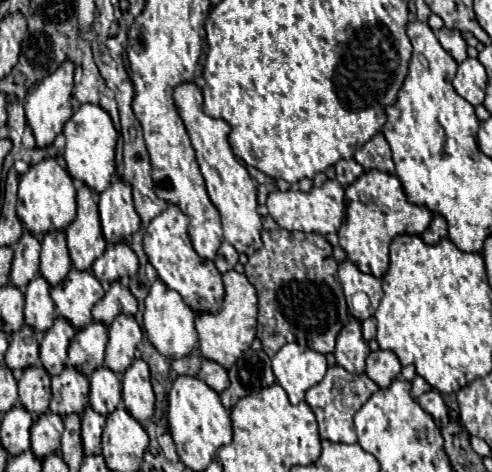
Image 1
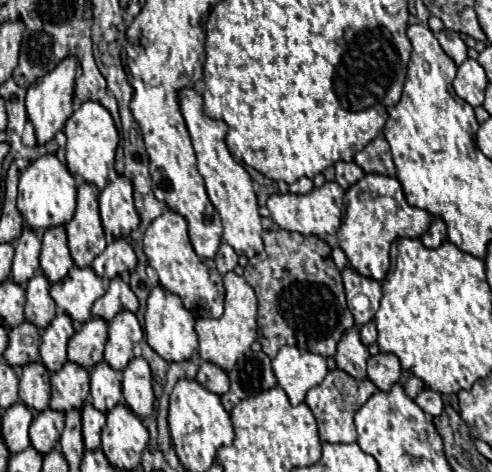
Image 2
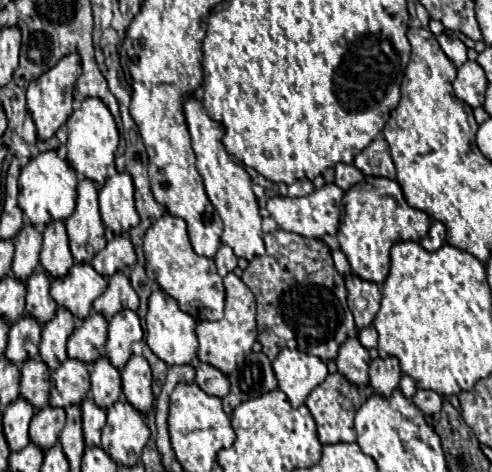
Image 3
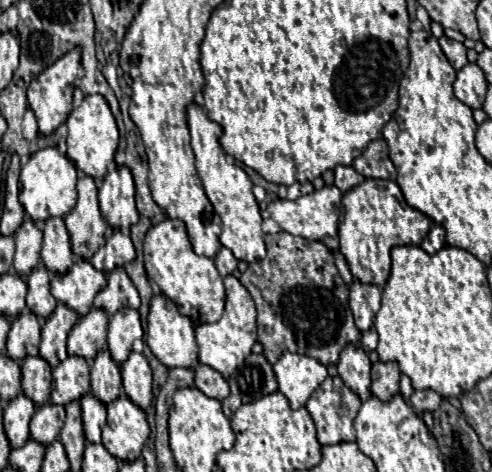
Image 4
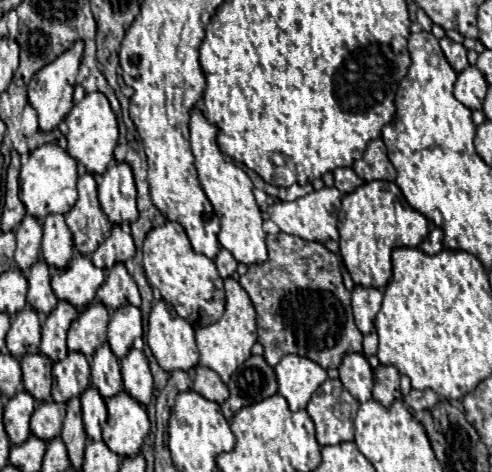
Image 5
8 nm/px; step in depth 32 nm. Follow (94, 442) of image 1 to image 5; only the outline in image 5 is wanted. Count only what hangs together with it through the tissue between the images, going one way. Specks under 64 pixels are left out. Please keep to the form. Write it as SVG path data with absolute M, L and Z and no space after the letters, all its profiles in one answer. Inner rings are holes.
M88 388L82 396L82 418L84 418L84 430L88 434L88 438L92 440L100 440L100 428L106 422L106 402L102 400L102 396L98 394L96 388Z

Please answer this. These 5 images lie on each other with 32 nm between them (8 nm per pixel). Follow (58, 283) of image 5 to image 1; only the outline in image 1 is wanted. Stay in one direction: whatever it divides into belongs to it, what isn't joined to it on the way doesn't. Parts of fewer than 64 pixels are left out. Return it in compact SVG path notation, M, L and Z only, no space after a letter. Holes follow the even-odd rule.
M72 268L62 284L50 290L56 310L68 324L74 328L84 328L84 324L92 322L92 306L100 296L104 296L104 288L100 280L90 272L80 272Z

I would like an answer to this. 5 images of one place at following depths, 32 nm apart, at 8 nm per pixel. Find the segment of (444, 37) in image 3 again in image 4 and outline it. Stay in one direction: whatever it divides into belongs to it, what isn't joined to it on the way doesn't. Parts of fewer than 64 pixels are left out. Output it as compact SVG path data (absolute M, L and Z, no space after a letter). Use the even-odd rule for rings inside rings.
M448 36L438 38L438 42L440 42L446 58L450 60L450 64L452 64L456 70L460 70L464 64L468 64L468 60L466 60L466 46L464 46L462 42L450 40Z

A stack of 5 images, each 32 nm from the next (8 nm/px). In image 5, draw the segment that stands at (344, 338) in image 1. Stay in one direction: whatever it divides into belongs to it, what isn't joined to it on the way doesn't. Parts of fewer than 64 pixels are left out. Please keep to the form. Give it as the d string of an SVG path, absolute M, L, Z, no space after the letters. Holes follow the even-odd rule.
M362 352L344 354L338 372L342 384L358 402L366 402L372 398L372 386L374 386L372 368Z

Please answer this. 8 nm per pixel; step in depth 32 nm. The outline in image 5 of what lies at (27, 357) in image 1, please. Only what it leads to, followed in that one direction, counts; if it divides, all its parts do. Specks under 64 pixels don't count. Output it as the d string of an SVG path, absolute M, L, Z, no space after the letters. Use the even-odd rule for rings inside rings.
M26 308L14 316L12 326L6 334L6 346L8 346L8 352L16 358L22 358L28 352L32 354L38 352L40 320L32 308Z

